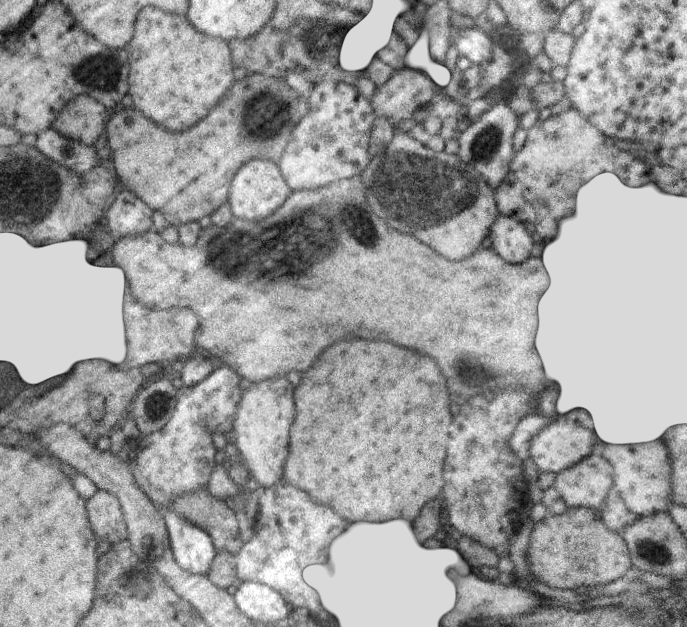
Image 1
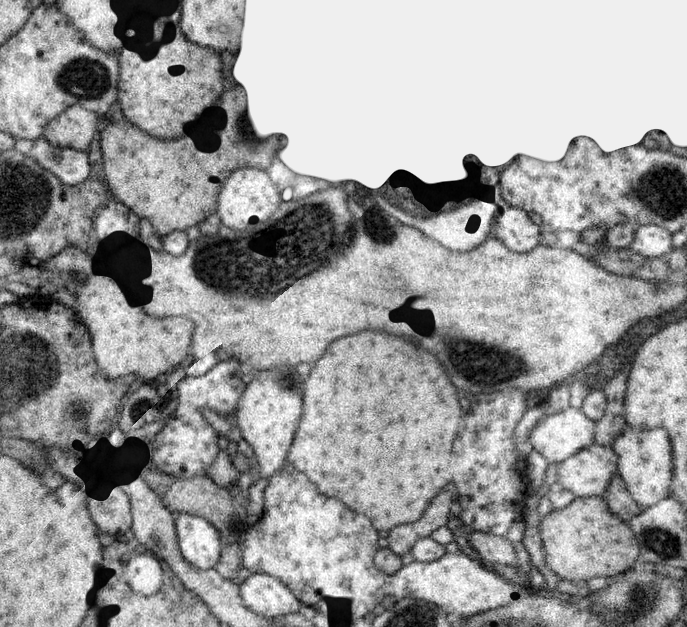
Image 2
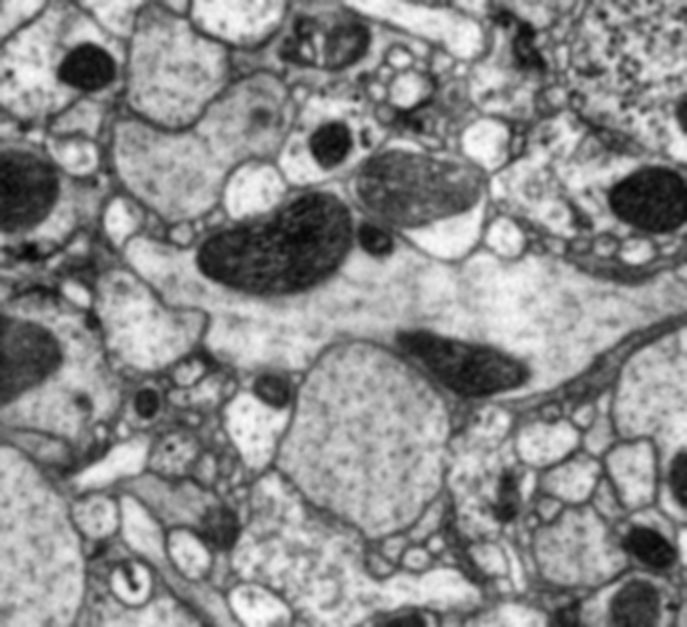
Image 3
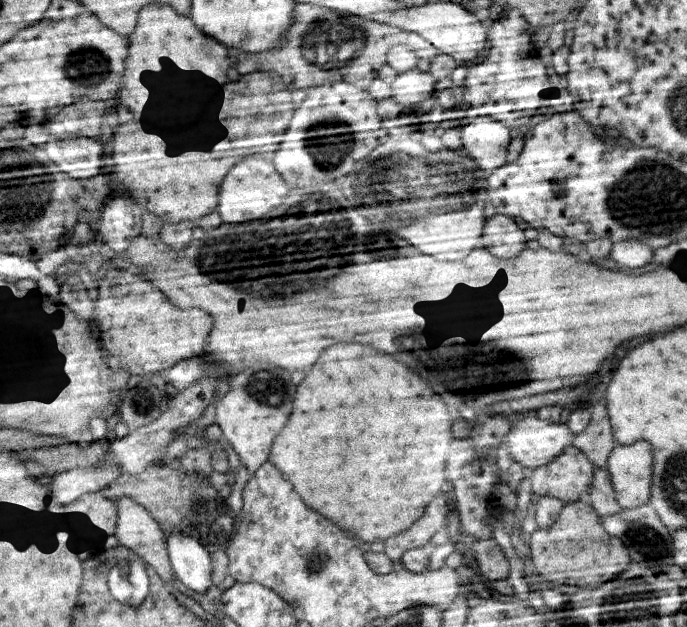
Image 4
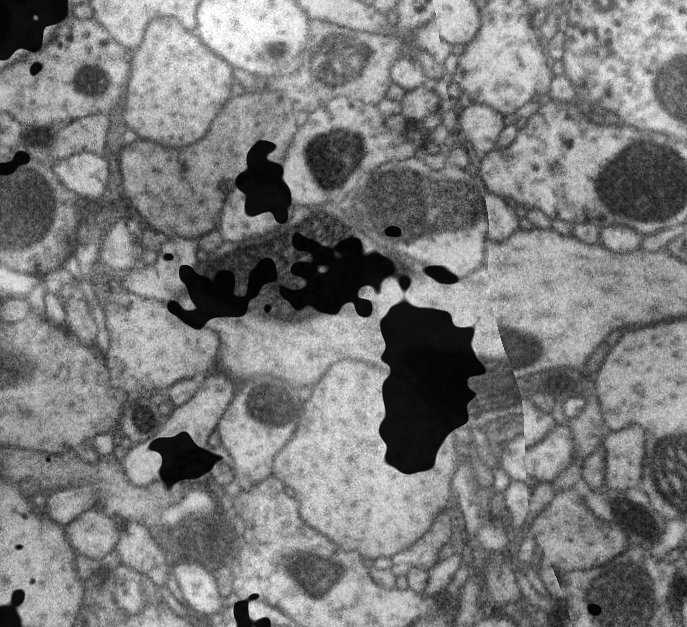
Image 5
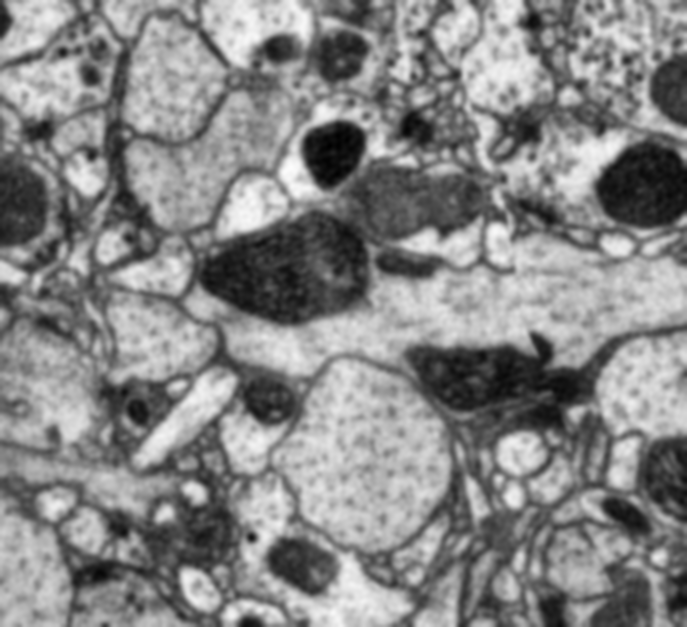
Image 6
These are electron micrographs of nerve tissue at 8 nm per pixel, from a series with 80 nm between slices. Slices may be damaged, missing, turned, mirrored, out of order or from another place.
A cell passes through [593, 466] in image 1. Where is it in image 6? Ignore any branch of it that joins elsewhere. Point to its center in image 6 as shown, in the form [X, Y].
[549, 487]

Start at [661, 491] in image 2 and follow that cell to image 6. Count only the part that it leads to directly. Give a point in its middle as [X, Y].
[622, 469]

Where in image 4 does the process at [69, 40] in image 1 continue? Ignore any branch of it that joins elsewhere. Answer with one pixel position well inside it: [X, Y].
[71, 56]

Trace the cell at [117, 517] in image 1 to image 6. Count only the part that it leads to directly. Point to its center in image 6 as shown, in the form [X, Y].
[88, 529]

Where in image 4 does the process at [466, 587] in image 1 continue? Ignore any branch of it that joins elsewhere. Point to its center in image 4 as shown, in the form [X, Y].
[317, 568]

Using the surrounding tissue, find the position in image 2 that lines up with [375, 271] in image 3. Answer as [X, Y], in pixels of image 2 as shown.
[384, 262]

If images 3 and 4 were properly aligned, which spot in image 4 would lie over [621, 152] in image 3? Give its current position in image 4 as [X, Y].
[621, 152]

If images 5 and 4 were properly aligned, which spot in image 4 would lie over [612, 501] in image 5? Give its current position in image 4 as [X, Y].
[617, 518]

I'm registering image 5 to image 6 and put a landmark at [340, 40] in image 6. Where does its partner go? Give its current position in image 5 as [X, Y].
[341, 45]

